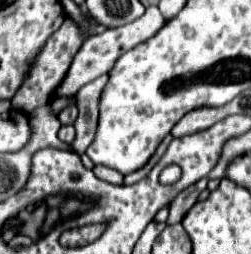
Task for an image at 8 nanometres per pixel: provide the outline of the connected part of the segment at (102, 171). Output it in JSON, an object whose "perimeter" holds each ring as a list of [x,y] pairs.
{"perimeter":[[[95,166],[95,168],[93,168],[93,174],[95,174],[99,180],[111,182],[111,184],[121,184],[121,182],[123,182],[123,174],[119,174],[117,170],[107,168],[107,166]]]}

